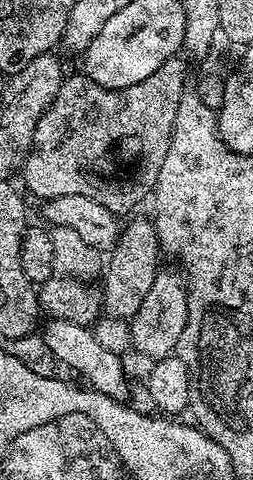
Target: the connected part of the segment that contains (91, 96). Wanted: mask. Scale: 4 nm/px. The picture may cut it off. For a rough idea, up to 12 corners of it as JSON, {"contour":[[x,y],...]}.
{"contour":[[185,63],[109,89],[67,76],[20,170],[43,202],[151,196]]}

